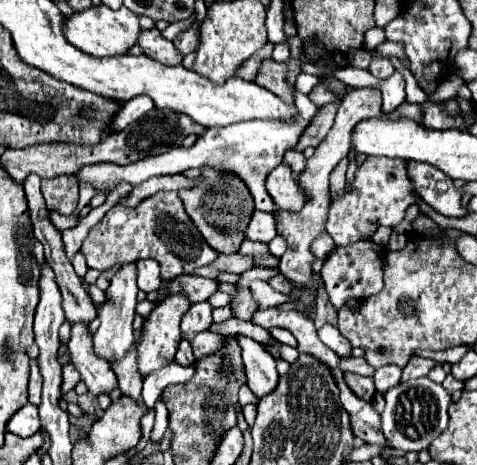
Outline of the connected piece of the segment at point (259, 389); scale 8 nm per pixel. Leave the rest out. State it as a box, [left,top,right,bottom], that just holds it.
[237,337,279,399]

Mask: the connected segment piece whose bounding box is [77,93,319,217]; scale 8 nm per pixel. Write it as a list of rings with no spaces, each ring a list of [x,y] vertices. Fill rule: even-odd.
[[[295,93],[295,107],[299,109],[299,117],[295,117],[295,121],[259,121],[259,119],[255,119],[255,121],[243,121],[243,123],[235,123],[235,125],[227,125],[227,127],[209,127],[203,133],[203,137],[199,137],[195,141],[195,145],[189,149],[175,147],[163,155],[145,157],[145,159],[125,165],[125,167],[111,165],[111,163],[89,165],[89,167],[83,167],[77,173],[77,177],[81,181],[89,181],[97,189],[97,193],[107,195],[119,181],[129,181],[133,185],[139,185],[155,175],[175,175],[175,173],[183,173],[191,167],[213,167],[215,171],[231,171],[231,173],[239,175],[247,183],[247,187],[255,199],[255,209],[271,213],[275,217],[278,208],[275,207],[275,203],[271,201],[271,195],[265,189],[267,173],[271,173],[271,169],[275,169],[277,165],[283,163],[285,151],[297,145],[305,127],[311,123],[311,119],[319,111],[319,107],[303,93]]]

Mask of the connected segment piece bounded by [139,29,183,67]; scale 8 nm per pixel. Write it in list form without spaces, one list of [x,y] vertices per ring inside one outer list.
[[[157,29],[153,31],[141,31],[139,37],[139,45],[145,49],[145,55],[163,63],[163,65],[179,65],[183,61],[183,55],[179,55],[179,51],[175,49],[175,45],[167,39],[161,37],[161,33]]]

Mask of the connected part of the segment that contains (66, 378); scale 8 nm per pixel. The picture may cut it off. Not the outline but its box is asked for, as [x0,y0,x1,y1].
[61,365,81,397]

